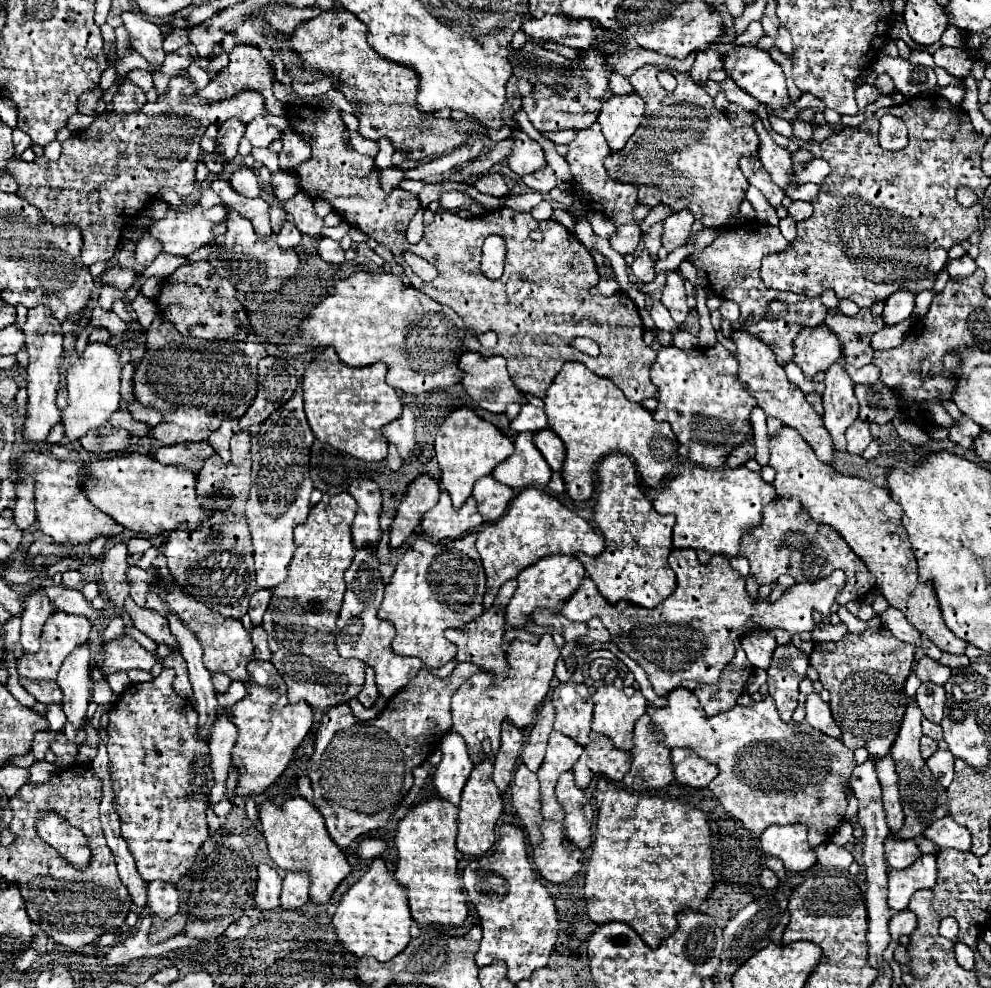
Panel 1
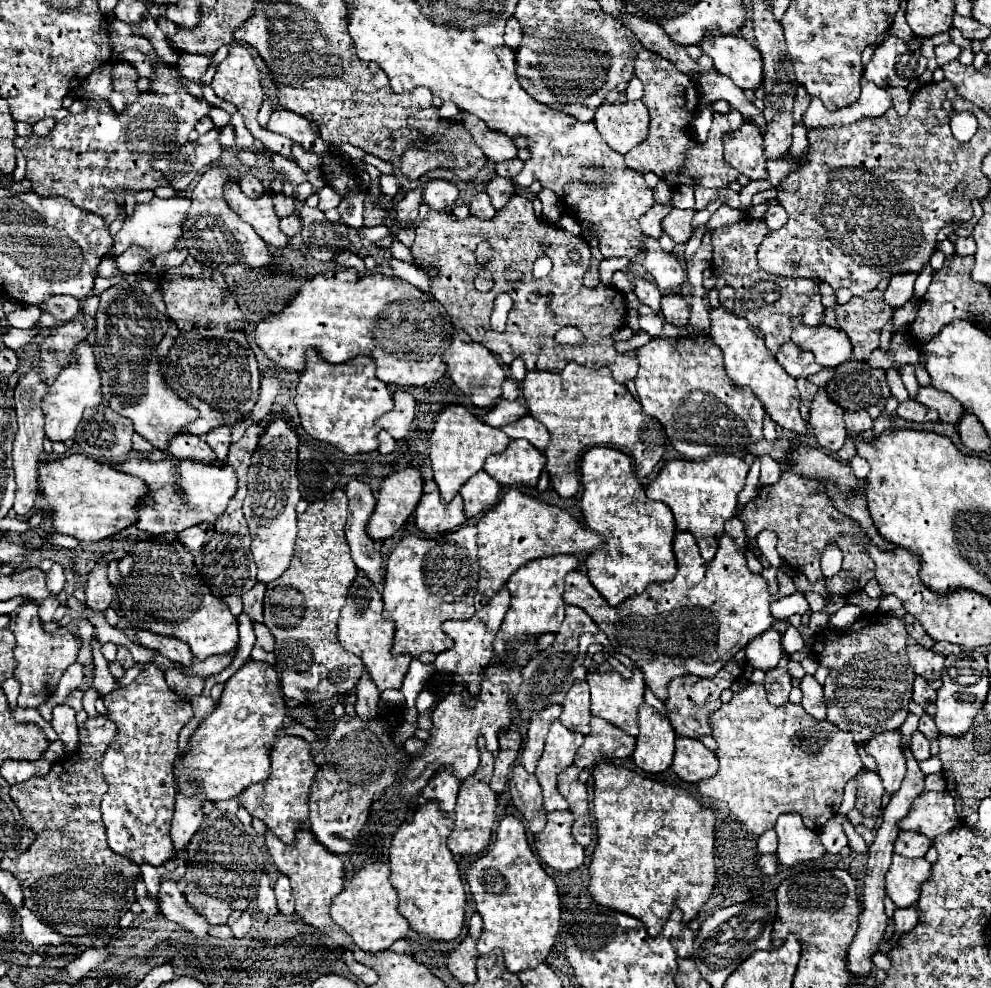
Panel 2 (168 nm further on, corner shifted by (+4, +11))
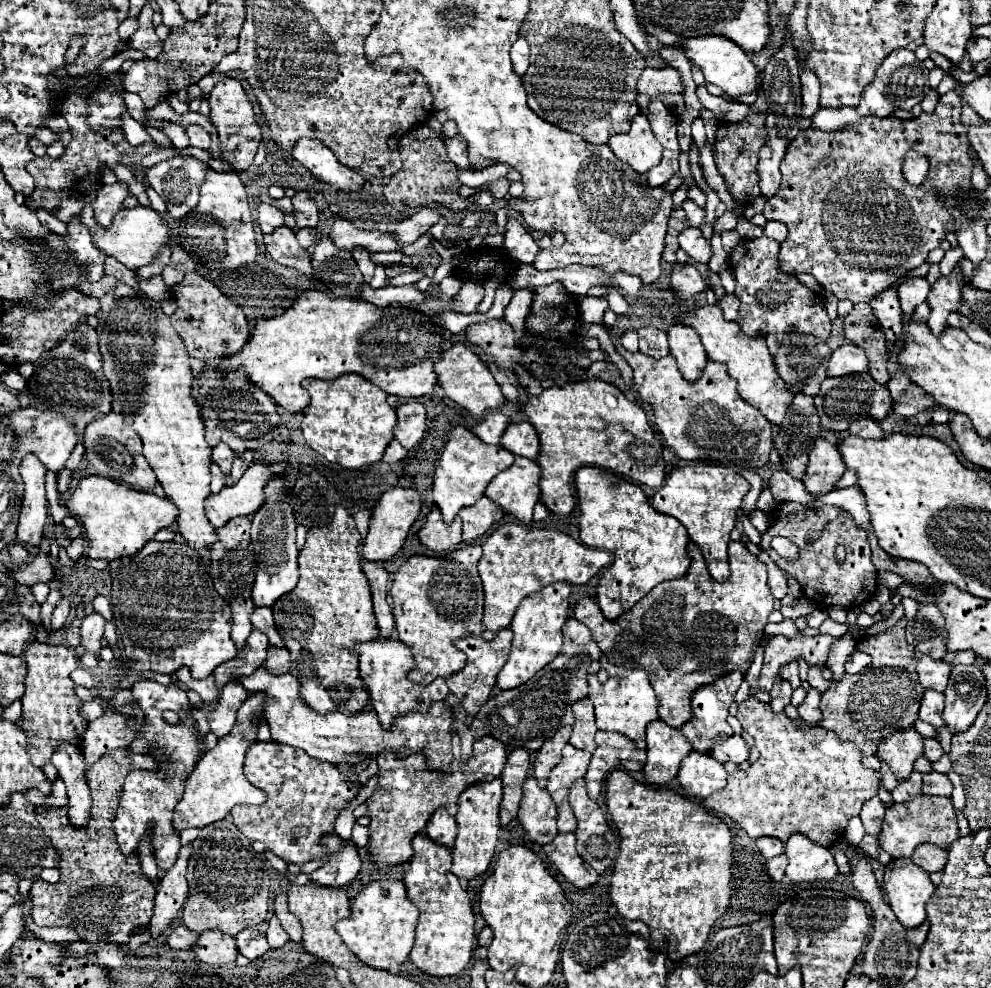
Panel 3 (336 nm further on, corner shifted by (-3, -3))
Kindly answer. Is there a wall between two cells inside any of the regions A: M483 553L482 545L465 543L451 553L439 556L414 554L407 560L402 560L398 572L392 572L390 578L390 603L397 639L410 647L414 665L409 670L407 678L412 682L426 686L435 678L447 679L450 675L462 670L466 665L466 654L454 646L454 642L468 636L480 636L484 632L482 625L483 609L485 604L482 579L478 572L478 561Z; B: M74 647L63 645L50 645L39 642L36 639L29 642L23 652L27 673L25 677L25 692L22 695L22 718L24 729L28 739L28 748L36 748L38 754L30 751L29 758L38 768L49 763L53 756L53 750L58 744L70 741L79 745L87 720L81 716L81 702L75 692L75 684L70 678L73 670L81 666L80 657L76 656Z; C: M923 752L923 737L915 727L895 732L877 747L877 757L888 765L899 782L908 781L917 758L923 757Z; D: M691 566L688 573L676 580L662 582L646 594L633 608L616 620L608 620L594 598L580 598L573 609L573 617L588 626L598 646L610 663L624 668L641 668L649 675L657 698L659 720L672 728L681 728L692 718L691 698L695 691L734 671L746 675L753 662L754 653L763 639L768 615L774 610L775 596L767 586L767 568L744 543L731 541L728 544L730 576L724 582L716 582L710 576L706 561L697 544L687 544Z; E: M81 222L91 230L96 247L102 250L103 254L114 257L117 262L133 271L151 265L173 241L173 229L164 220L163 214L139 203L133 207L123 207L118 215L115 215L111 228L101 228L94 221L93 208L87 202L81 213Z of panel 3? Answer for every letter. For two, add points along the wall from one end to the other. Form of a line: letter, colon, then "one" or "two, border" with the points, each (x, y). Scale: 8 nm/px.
A: one
B: one
C: one
D: one
E: one

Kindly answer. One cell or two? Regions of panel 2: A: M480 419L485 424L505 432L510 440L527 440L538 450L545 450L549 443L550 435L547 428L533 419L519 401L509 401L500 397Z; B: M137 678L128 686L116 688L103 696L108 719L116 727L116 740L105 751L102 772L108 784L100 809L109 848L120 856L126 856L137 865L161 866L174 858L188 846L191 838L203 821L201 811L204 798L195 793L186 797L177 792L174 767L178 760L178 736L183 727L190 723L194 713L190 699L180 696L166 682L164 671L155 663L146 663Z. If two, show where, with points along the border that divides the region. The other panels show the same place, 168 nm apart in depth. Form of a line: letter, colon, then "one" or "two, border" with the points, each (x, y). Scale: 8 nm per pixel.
A: two, border (527, 414), (522, 415), (515, 421), (505, 423), (499, 428)
B: two, border (177, 792), (175, 794), (173, 815), (169, 825), (169, 836), (172, 842), (174, 857)

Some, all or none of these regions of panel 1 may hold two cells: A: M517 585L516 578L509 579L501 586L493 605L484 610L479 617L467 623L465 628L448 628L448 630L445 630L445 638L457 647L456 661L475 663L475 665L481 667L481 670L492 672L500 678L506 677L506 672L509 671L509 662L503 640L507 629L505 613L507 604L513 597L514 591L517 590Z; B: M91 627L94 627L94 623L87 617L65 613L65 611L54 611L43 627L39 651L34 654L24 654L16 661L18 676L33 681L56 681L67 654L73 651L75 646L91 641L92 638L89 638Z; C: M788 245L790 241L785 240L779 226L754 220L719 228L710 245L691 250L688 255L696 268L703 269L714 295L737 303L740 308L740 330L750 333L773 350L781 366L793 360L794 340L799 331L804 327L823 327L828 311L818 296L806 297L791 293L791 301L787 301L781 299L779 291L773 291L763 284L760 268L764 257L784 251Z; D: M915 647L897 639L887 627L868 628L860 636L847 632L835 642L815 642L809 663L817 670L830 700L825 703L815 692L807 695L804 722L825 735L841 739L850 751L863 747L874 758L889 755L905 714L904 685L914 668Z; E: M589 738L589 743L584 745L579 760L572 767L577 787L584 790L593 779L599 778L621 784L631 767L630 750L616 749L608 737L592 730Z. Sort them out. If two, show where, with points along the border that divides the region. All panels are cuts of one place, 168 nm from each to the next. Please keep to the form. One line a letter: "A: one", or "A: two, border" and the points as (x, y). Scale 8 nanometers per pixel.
A: one
B: one
C: one
D: two, border (829, 703), (830, 712), (839, 727), (841, 738)
E: one

